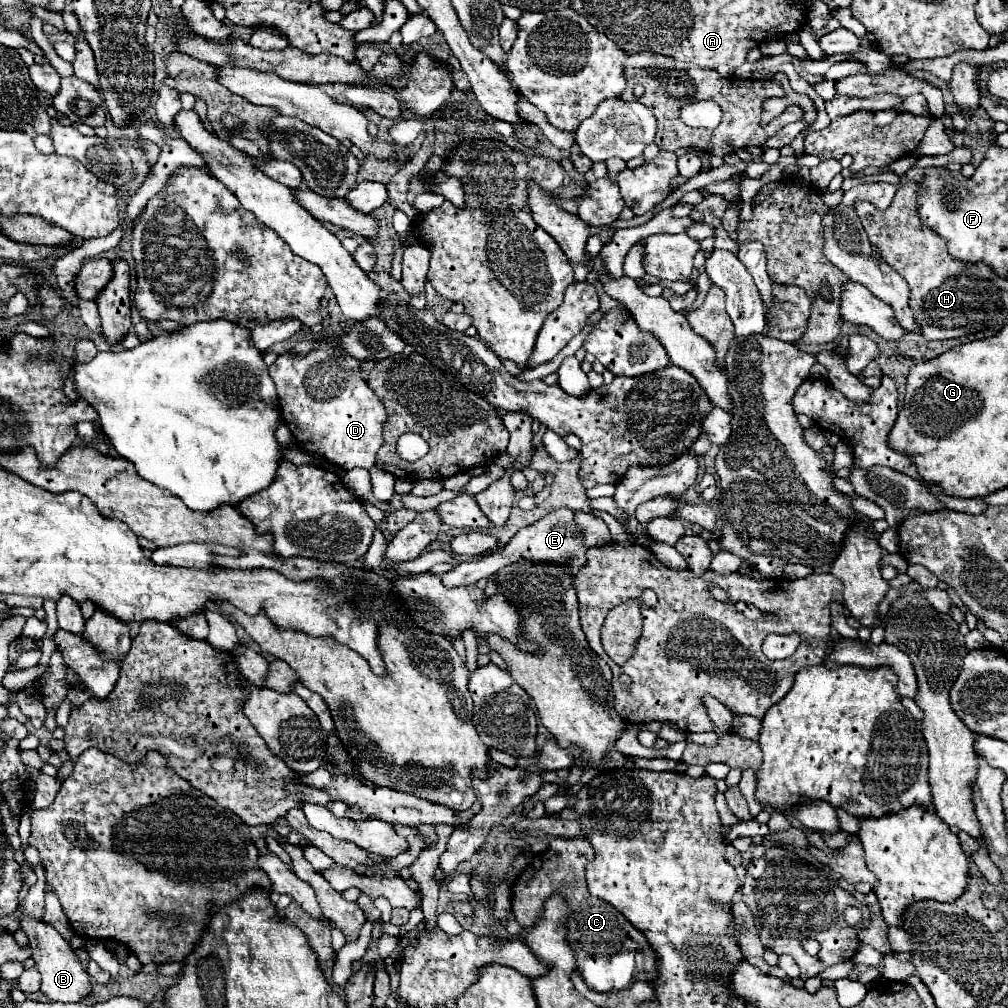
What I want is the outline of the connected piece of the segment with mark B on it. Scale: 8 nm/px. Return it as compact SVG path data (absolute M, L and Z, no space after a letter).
M23 916L21 930L29 936L31 958L35 960L35 968L41 974L41 992L51 1002L79 1002L93 990L85 966L75 956L71 946L63 940L63 936L49 922L41 918L33 918L33 916Z

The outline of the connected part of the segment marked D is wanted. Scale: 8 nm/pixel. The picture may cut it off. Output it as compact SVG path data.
M301 340L269 366L275 382L281 416L299 448L327 458L343 470L375 466L375 454L383 444L381 424L387 420L381 400L357 370L359 362L327 342Z

